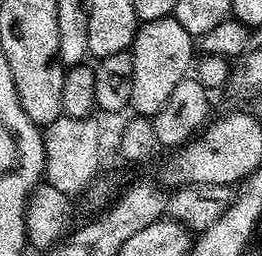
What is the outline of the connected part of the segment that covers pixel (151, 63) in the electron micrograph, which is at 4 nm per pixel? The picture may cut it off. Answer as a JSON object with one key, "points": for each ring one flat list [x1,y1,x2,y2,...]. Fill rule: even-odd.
{"points":[[164,16,146,20,138,27,133,39,133,61,135,62,135,79,131,81,131,98,129,108,136,115,152,118,156,112,163,110,171,90,179,86,190,75,195,64,195,38,179,26,174,16]]}

